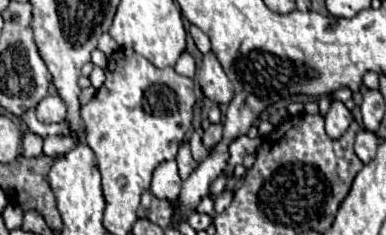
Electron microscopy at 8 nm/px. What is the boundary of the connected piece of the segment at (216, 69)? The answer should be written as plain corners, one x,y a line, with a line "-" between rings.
208,52
202,60
201,66
196,72
197,81
202,88
202,92
206,94
206,98
210,98
216,104
228,104
234,96
234,86
230,82
230,78
224,74
220,62
216,60
216,56
212,52

